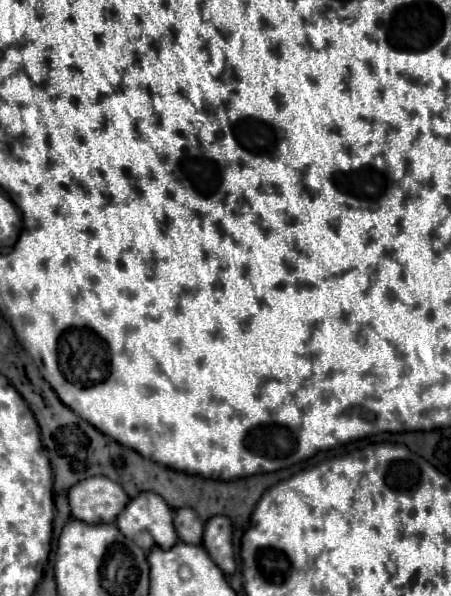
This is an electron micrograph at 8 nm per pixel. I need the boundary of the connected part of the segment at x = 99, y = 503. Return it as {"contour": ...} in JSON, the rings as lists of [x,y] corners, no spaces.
{"contour":[[[98,475],[76,483],[76,487],[68,491],[68,503],[74,519],[86,523],[114,523],[116,515],[126,507],[128,495],[116,481]]]}

